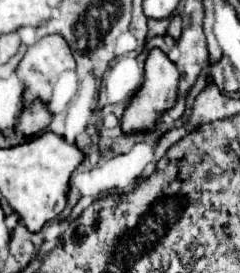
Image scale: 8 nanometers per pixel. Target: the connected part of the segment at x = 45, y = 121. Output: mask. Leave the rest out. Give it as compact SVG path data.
M35 100L29 104L29 108L23 110L17 130L25 136L35 136L43 128L47 128L51 120L53 120L53 114L47 112L47 104L39 104L39 100Z

